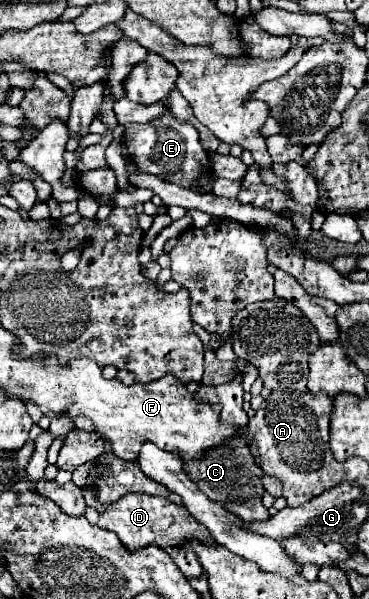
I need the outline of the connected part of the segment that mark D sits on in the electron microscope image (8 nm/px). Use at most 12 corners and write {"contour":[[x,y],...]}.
{"contour":[[127,494],[97,522],[129,552],[151,544],[191,580],[203,574],[189,542],[219,546],[185,506]]}

